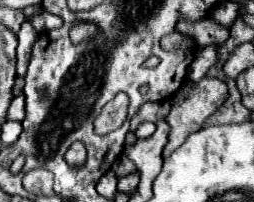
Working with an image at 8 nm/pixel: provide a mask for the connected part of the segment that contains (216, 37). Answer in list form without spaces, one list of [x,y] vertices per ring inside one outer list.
[[[203,19],[203,21],[195,21],[195,23],[179,23],[177,31],[191,35],[199,47],[209,45],[209,43],[223,43],[229,37],[229,29],[223,29],[221,25],[217,25],[211,19]]]

